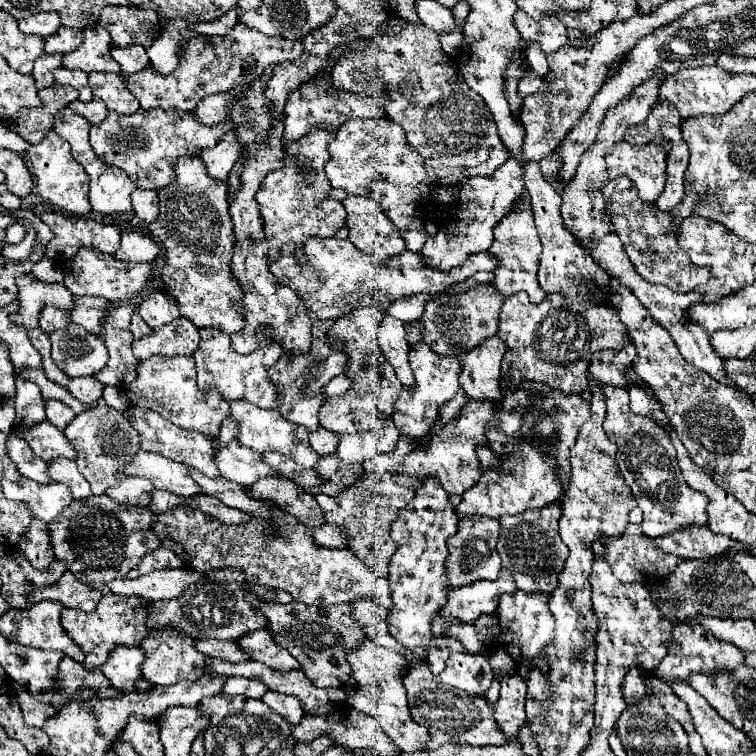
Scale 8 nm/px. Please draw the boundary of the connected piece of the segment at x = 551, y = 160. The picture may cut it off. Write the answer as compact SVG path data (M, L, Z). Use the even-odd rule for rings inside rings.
M553 151L551 155L547 155L541 163L541 171L546 180L553 185L553 189L557 193L563 193L563 185L561 185L561 179L559 179L559 173L561 173L561 167L563 167L563 161L561 161L561 155L557 151Z

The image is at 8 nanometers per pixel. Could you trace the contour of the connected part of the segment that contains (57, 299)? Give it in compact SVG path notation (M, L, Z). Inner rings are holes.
M31 273L17 277L17 311L11 313L15 325L25 327L27 331L35 329L39 323L39 313L43 307L53 305L59 309L73 309L73 293L63 283L43 283L37 281Z

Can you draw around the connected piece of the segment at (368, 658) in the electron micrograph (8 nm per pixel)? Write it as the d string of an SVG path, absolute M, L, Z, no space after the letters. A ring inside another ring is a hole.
M367 639L359 649L349 653L347 657L353 675L345 683L345 693L349 697L349 705L357 711L365 711L367 715L375 717L383 731L395 741L395 745L405 751L405 753L415 753L423 751L429 743L429 731L413 721L409 715L409 705L407 705L407 689L403 685L405 671L409 669L409 661L393 653L381 645L377 645L373 639Z

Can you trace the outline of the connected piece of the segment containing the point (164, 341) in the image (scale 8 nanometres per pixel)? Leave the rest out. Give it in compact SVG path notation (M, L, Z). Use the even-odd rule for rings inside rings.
M179 317L173 323L155 329L153 335L133 341L133 353L139 361L145 361L153 355L167 355L167 357L193 355L197 345L199 345L197 327L187 317Z

